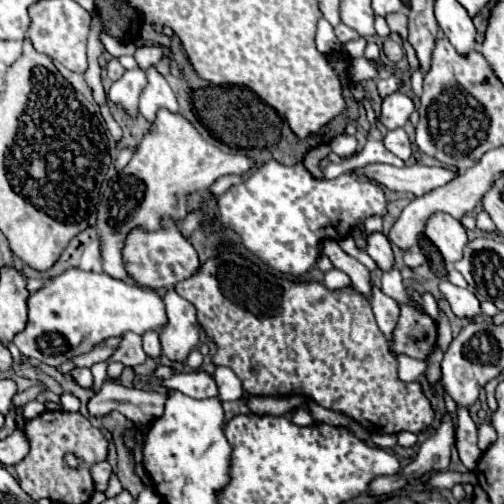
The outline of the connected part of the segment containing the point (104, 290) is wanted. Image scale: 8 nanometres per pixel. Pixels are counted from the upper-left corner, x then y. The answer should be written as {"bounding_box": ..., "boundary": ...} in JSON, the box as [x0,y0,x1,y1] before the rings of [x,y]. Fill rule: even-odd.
{"bounding_box":[14,269,168,367],"boundary":[[[68,269],[30,295],[28,325],[20,335],[16,335],[14,345],[22,355],[36,359],[38,363],[58,367],[76,355],[88,353],[94,345],[108,337],[120,337],[126,331],[136,335],[144,335],[148,331],[158,333],[166,323],[168,319],[162,297],[154,289],[126,283],[106,273]]]}

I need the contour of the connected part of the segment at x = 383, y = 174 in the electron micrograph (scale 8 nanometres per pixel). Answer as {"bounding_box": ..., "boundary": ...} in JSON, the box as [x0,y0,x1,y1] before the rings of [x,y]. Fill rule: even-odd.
{"bounding_box":[356,165,458,197],"boundary":[[[368,165],[364,169],[356,169],[364,173],[368,179],[376,181],[382,187],[400,193],[412,193],[416,197],[446,185],[448,181],[456,179],[458,173],[444,169],[444,167],[426,167],[426,165],[412,165],[412,167],[392,167],[392,165]]]}

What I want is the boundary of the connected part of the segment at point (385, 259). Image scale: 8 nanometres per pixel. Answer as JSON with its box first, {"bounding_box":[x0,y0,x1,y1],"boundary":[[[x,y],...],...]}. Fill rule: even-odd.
{"bounding_box":[366,233,394,271],"boundary":[[[372,233],[368,237],[368,247],[366,247],[366,253],[376,261],[378,269],[382,271],[390,271],[392,265],[394,265],[394,255],[392,255],[392,247],[390,247],[390,241],[386,235],[382,233]]]}

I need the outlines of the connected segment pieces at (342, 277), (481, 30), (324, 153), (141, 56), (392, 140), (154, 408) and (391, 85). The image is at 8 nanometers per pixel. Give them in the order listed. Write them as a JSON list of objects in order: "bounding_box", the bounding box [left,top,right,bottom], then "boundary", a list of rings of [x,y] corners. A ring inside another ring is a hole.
[{"bounding_box":[324,269,350,291],"boundary":[[[330,269],[324,273],[324,285],[330,289],[330,291],[340,291],[340,289],[346,289],[350,287],[350,277],[338,269]]]},{"bounding_box":[474,5,492,45],"boundary":[[[492,5],[490,7],[484,7],[484,11],[480,11],[480,15],[476,15],[476,19],[474,19],[474,27],[478,31],[478,37],[476,37],[478,45],[484,41],[484,33],[486,33],[486,25],[488,25],[490,13],[492,13]]]},{"bounding_box":[304,145,332,177],"boundary":[[[320,145],[320,147],[312,149],[312,151],[308,151],[308,155],[304,157],[304,165],[308,167],[308,171],[312,171],[312,175],[322,177],[320,161],[322,161],[324,157],[328,157],[328,153],[330,153],[330,151],[332,151],[332,149],[330,149],[330,145]]]},{"bounding_box":[134,47,162,71],"boundary":[[[140,47],[140,49],[136,49],[136,53],[134,53],[134,57],[136,57],[136,61],[138,61],[138,67],[142,69],[142,71],[146,71],[146,69],[150,69],[150,67],[156,67],[158,63],[160,63],[160,59],[162,59],[162,49],[158,49],[158,47]]]},{"bounding_box":[384,129,410,161],"boundary":[[[394,129],[388,131],[384,137],[384,147],[388,151],[392,151],[396,157],[400,157],[402,161],[406,161],[410,157],[410,141],[404,129]]]},{"bounding_box":[88,377,168,425],"boundary":[[[106,377],[102,389],[96,397],[90,399],[88,411],[94,417],[102,417],[110,411],[120,411],[136,425],[150,423],[164,413],[164,403],[168,393],[164,391],[144,391],[144,389],[128,389],[118,383],[118,379]]]},{"bounding_box":[378,77,402,99],"boundary":[[[400,77],[380,79],[380,81],[378,81],[378,93],[380,93],[380,97],[384,99],[384,97],[388,97],[388,95],[396,93],[396,91],[400,89],[400,85],[402,85],[402,79],[400,79]]]}]

